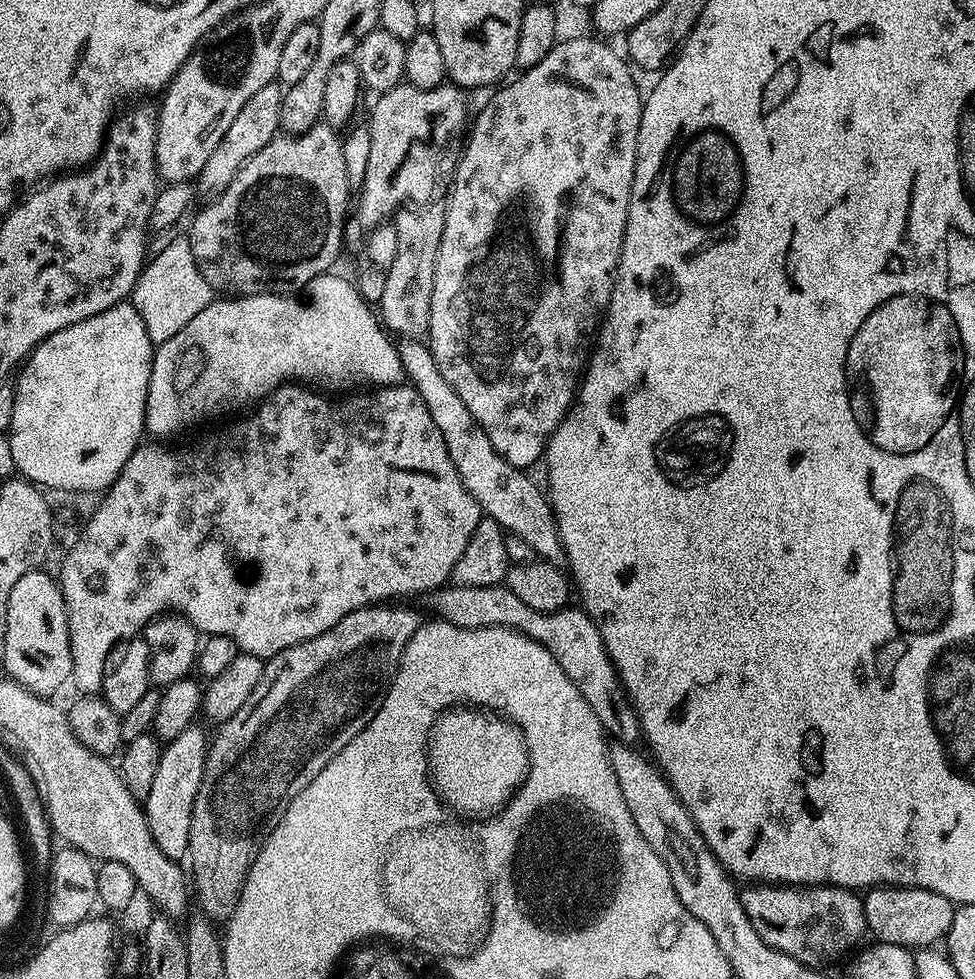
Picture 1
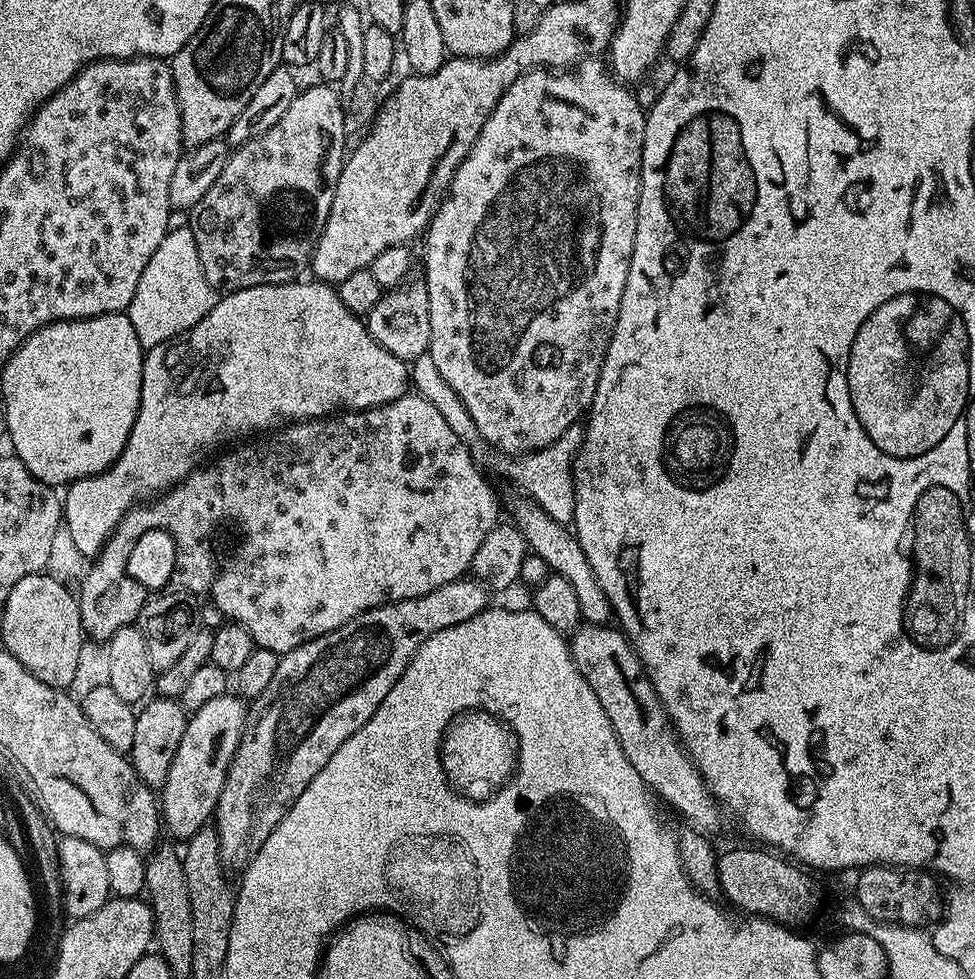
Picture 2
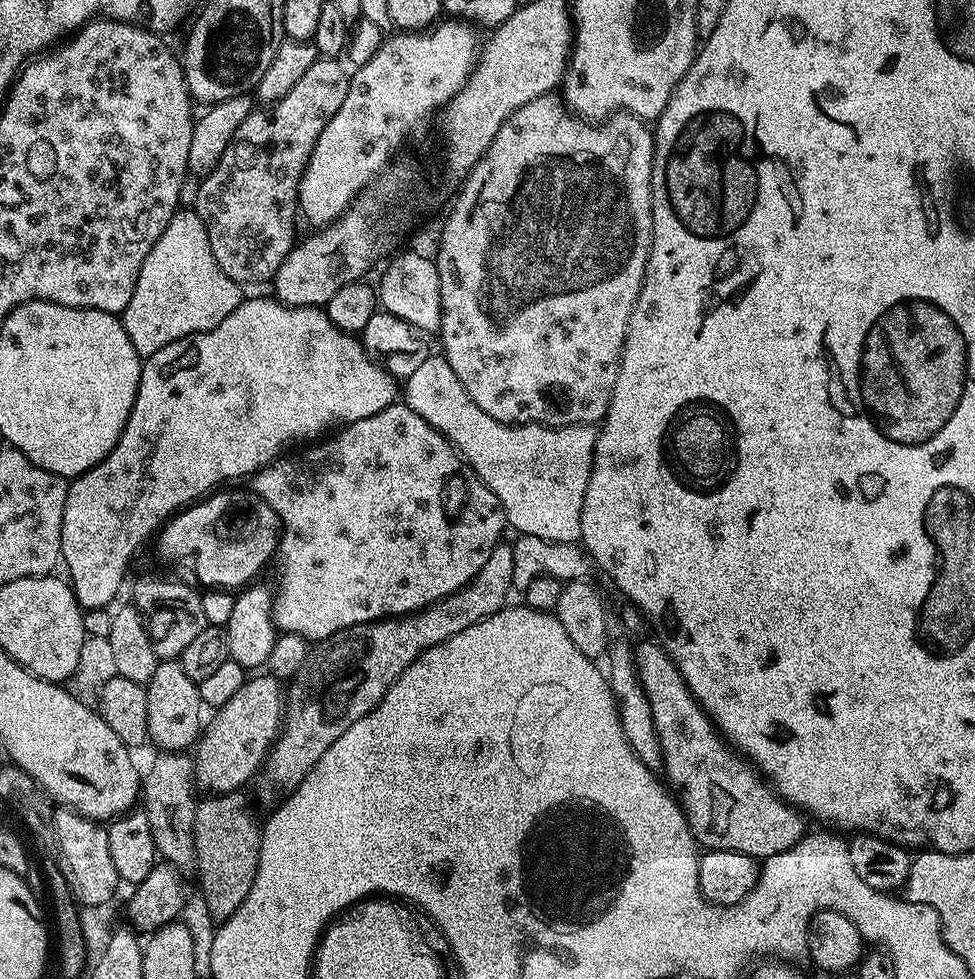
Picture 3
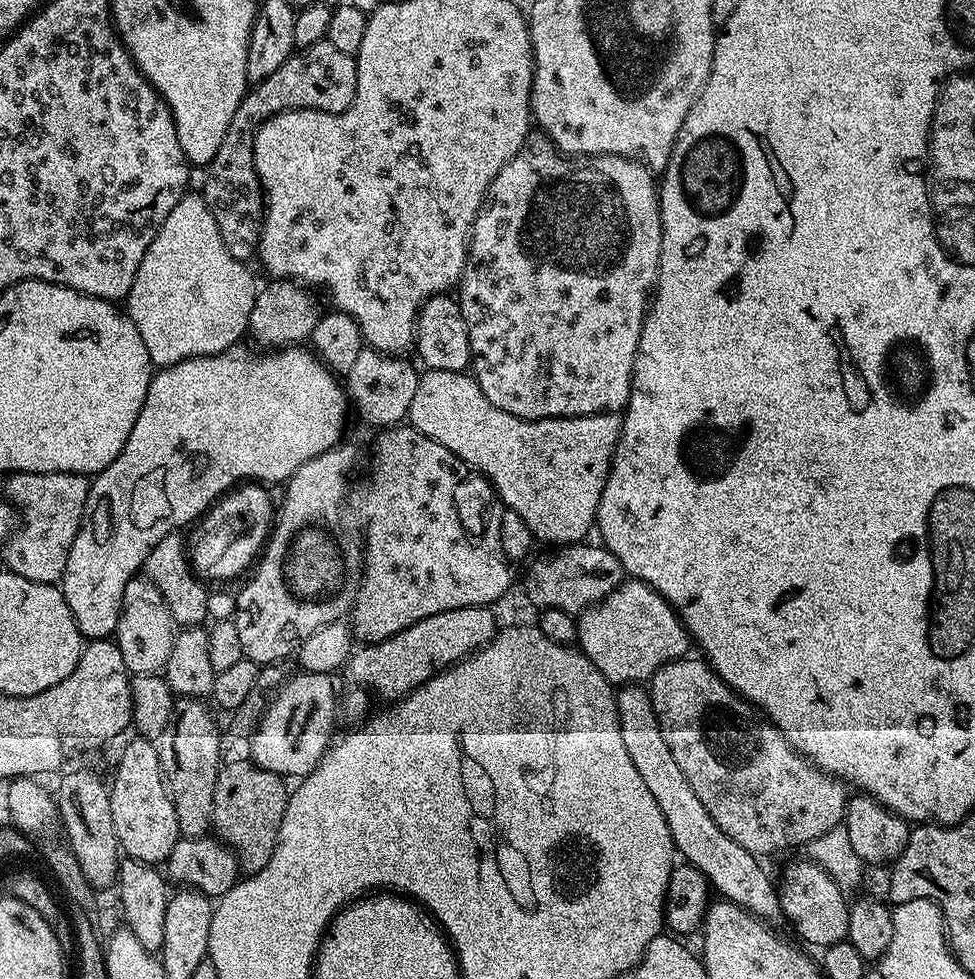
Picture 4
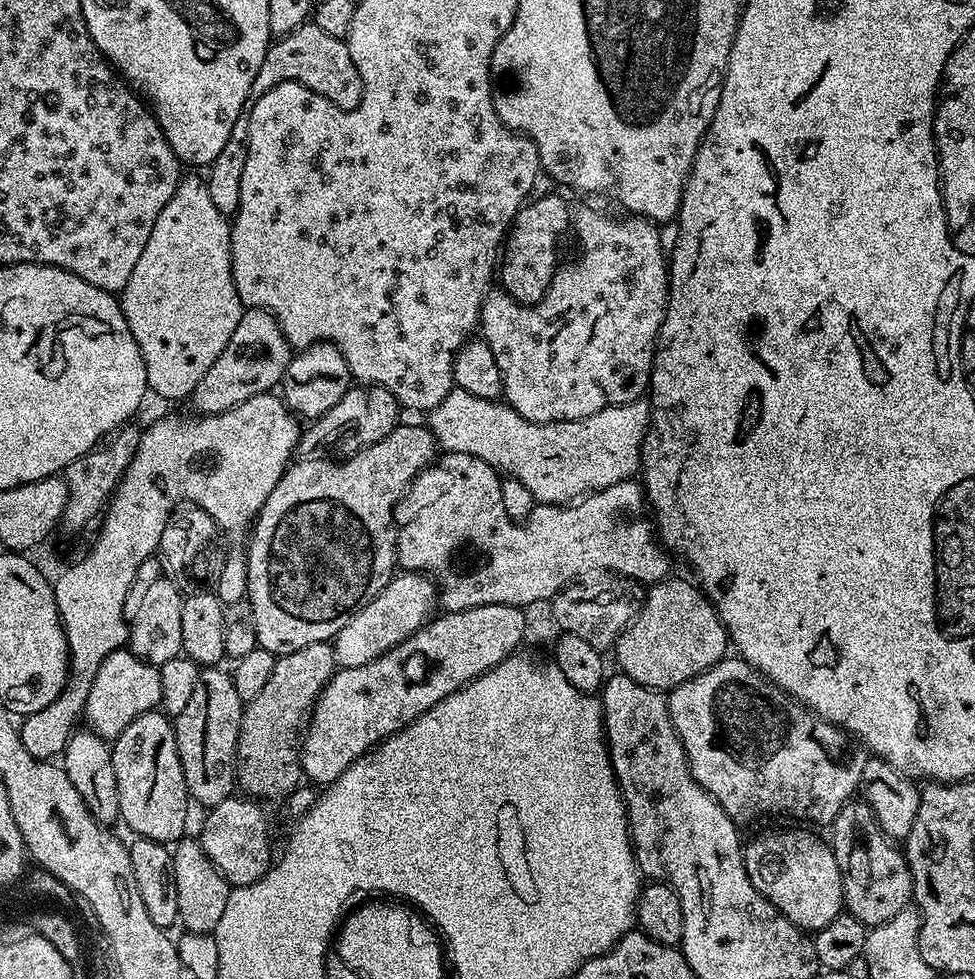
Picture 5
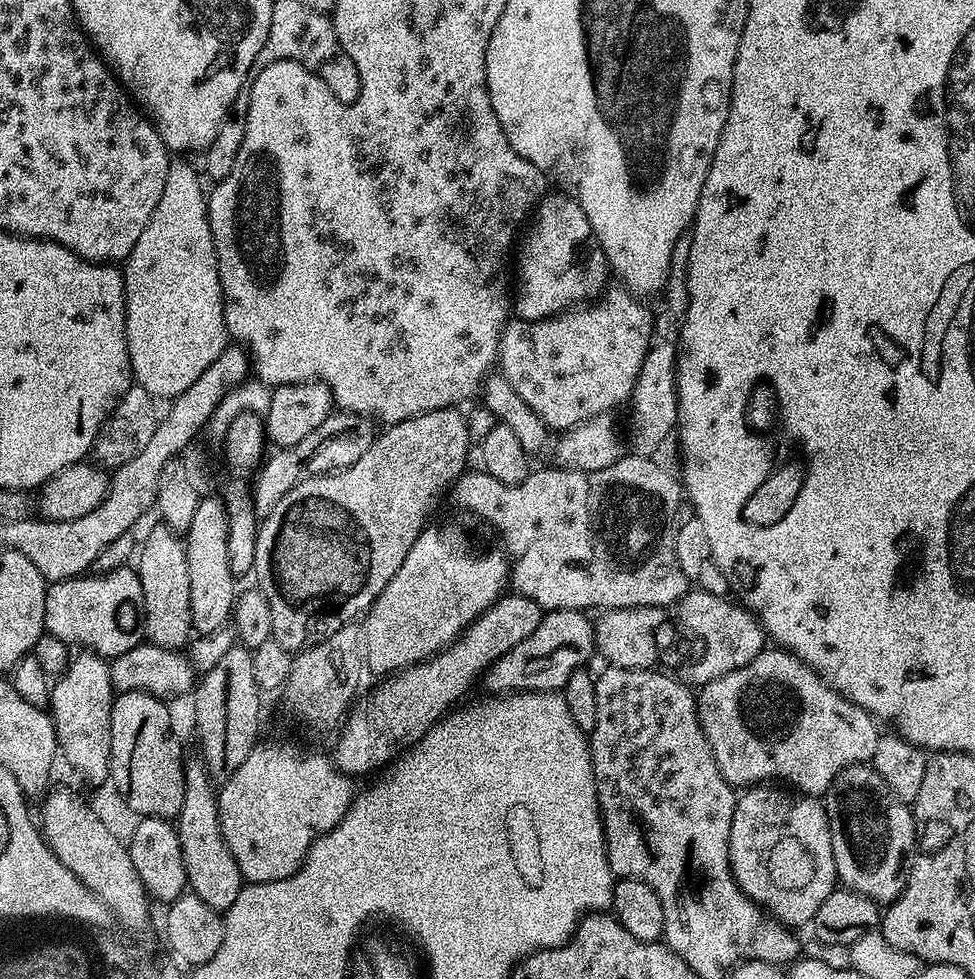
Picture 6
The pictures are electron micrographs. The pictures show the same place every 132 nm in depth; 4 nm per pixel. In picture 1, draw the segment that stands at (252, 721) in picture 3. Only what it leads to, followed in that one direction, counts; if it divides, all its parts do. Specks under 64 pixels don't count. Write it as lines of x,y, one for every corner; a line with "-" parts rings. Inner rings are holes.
200,726
182,730
178,738
167,741
160,754
154,782
150,785
150,794
142,801
144,817
158,850
162,850
166,858
177,862
188,856
190,818
194,810
194,800
198,798
198,786
202,786
209,743
209,733
204,733

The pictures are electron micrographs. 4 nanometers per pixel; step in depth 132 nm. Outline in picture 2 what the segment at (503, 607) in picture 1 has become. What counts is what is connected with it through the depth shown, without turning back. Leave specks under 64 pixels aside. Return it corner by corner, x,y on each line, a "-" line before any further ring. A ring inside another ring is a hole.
584,624
571,633
570,647
574,666
578,666
582,678
586,678
586,682
590,682
590,690
594,690
598,702
602,702
602,710
606,710
606,718
610,718
610,726
614,726
614,734
622,746
622,754
626,754
626,758
630,758
630,766
634,766
634,770
638,770
642,782
655,795
657,792
678,815
685,816
692,823
689,825
693,829
705,834
713,834
712,832
718,831
720,812
722,813
721,805
716,803
712,791
705,786
700,772
696,769
692,759
688,757
687,752
684,751
684,746
680,743
680,738
677,736
671,720
664,712
664,705
656,696
654,686
645,674
644,667
641,666
638,654
632,649
628,637
616,626

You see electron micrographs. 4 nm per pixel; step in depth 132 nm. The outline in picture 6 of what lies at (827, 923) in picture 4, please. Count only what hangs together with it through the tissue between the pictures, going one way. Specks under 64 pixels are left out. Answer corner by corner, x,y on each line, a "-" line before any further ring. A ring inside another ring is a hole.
753,786
739,793
734,818
730,822
728,857
738,886
754,903
775,916
781,924
808,926
814,914
818,914
818,906
822,906
837,887
834,850
830,842
828,812
823,803
815,796
788,796
787,791
789,789
784,786

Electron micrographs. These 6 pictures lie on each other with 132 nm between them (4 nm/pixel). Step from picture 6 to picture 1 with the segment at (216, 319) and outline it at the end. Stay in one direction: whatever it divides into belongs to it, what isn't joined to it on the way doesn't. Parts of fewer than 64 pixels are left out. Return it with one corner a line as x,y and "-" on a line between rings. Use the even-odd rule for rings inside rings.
181,234
162,254
151,257
145,263
132,288
130,302
138,310
138,314
142,314
146,334
150,334
153,345
158,346
174,338
174,334
178,334
178,330
182,330
182,326
186,326
190,318
202,314
202,310
206,310
213,299
214,290
208,285
206,278
202,278
198,262
194,262
194,250
190,250
187,235

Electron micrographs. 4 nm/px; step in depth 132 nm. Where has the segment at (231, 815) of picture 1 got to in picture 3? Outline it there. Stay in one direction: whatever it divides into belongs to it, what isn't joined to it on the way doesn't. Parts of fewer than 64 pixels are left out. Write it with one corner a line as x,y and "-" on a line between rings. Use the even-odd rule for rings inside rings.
501,542
490,554
486,566
482,566
476,577
452,596
423,608
421,612
414,612
411,616
373,620
371,624
350,626
346,630
338,630
330,638
319,641
309,651
306,662
300,667
298,674
292,677
287,685
286,715
280,734
258,773
261,798
272,800
275,796
291,794
308,777
318,758
322,758
322,754
326,754
326,750
330,750
330,746
334,746
334,742
338,742
338,738
342,738
342,734
346,734
346,730
350,730
350,726
354,726
358,718
370,714
370,710
378,706
378,702
386,694
388,687
402,674
402,670
413,664
427,648
446,642
446,638
466,630
466,626
474,626
508,607
506,594
512,587
513,578
514,550
511,543

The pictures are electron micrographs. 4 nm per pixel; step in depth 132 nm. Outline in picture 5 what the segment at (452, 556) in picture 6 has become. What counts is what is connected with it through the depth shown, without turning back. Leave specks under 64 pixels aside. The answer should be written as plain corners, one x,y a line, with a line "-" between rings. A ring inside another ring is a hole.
401,571
393,575
392,581
334,637
336,663
340,668
366,666
374,658
386,654
396,644
410,638
419,628
423,628
433,615
432,607
438,604
438,588
427,575
418,572

